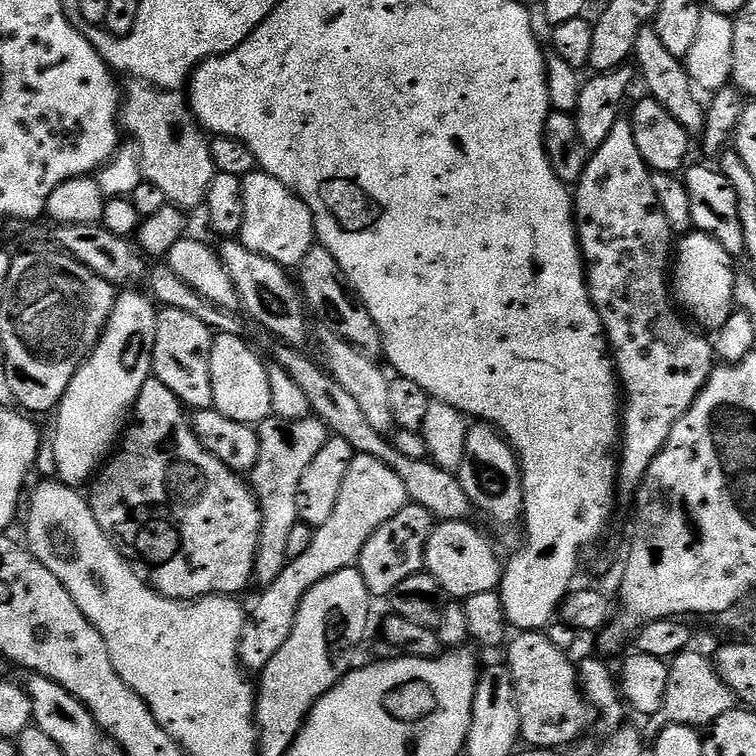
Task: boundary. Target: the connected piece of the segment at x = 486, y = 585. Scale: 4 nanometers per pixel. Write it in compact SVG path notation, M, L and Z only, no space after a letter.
M445 520L437 523L436 529L430 534L430 542L426 542L426 558L424 566L427 572L435 578L438 586L449 597L463 598L470 594L482 594L485 590L497 591L502 575L502 560L496 557L492 544L468 520Z

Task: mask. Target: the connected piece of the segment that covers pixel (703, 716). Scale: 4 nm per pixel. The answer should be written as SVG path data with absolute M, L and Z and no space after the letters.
M685 650L673 656L668 669L666 698L662 706L647 721L652 734L659 734L670 724L685 724L697 730L707 729L722 714L730 714L738 706L734 690L716 673L715 663L700 652Z

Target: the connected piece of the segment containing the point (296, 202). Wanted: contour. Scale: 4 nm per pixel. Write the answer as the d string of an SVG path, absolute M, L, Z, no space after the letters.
M259 170L242 177L242 230L239 241L286 269L295 269L316 240L312 211L278 178Z

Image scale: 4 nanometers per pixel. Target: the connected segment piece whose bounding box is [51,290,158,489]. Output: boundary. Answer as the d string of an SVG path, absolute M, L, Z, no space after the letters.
M124 290L117 295L116 305L100 341L96 344L92 355L88 356L74 374L66 394L55 409L56 434L51 437L54 444L57 477L61 484L68 484L79 489L80 484L87 485L99 473L102 465L113 455L118 441L126 431L132 415L132 407L136 405L142 386L153 375L152 355L154 354L154 338L156 337L157 305L151 296L140 290Z

